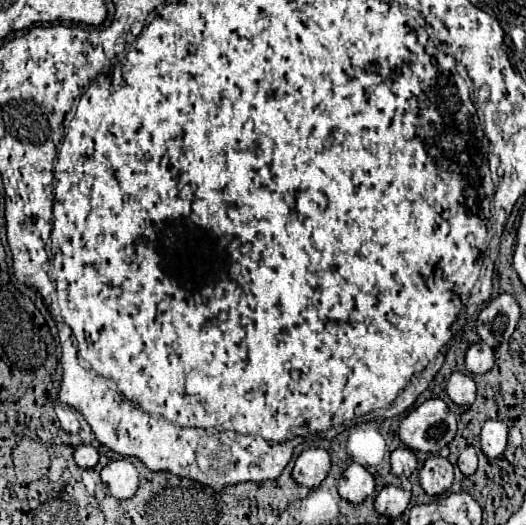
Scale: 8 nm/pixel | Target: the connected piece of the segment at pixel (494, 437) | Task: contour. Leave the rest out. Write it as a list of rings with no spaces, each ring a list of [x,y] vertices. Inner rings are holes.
[[[486,421],[480,433],[480,449],[488,459],[496,459],[506,449],[508,439],[508,427],[504,421]]]

